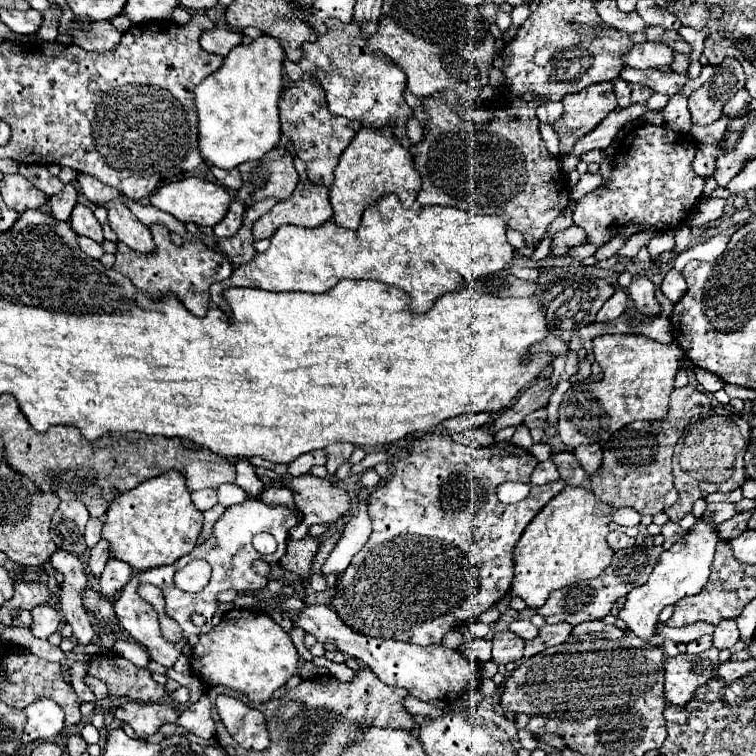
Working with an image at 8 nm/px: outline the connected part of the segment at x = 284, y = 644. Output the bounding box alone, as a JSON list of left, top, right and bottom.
[190,609,298,703]

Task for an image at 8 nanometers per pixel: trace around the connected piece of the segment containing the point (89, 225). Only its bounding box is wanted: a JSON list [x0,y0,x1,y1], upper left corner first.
[70,203,104,243]

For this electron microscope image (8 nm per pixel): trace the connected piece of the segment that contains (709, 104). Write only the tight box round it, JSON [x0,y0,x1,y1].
[688,59,746,125]

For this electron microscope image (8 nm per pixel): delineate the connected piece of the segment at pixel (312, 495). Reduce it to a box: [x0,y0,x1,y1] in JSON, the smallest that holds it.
[258,473,352,539]

